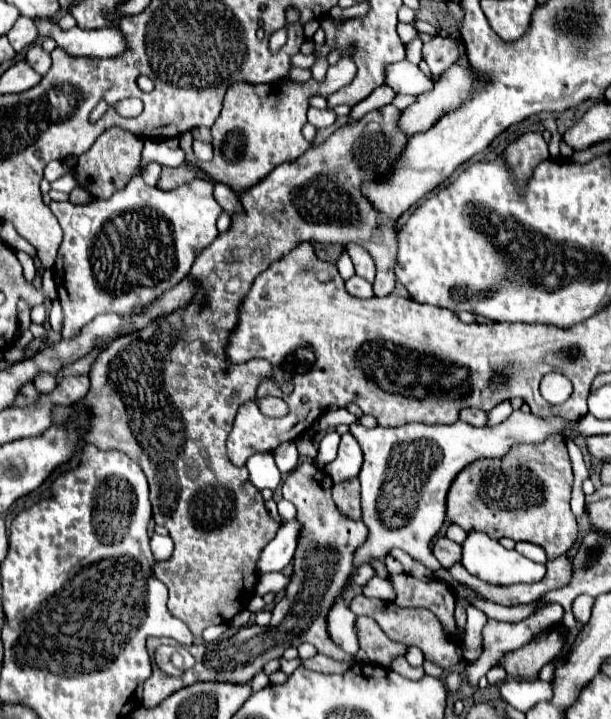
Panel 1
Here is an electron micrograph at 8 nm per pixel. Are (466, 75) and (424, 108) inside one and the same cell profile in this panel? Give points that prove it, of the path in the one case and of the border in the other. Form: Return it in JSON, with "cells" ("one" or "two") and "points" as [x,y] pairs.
{"cells":"one","points":[[445,95]]}

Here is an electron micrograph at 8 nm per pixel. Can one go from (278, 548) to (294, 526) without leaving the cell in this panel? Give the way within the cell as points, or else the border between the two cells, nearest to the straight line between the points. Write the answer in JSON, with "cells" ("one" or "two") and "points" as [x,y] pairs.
{"cells":"one","points":[[282,537]]}

